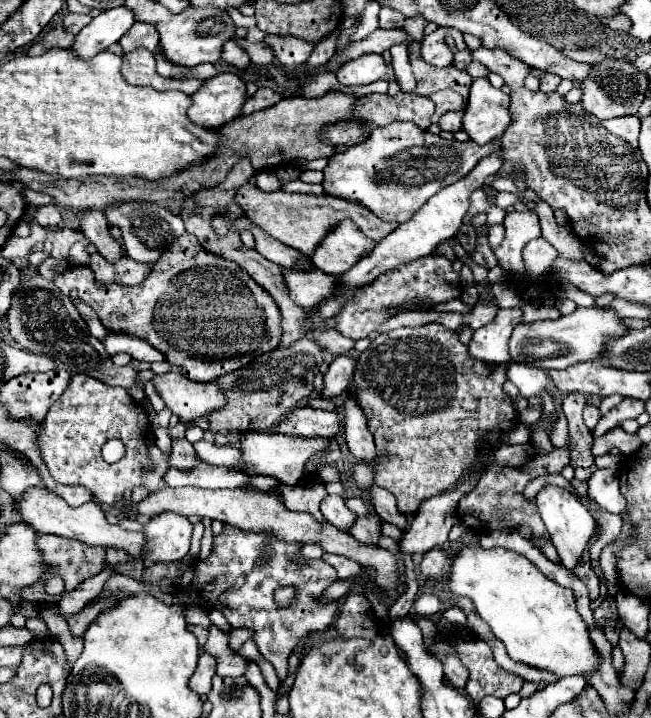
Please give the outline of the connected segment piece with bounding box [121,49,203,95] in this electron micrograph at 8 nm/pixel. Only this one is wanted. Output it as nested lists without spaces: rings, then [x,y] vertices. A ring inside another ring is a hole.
[[[139,49],[137,53],[123,55],[123,77],[129,85],[147,85],[157,91],[177,89],[187,95],[193,95],[203,81],[201,79],[165,79],[155,71],[155,57],[147,49]]]

